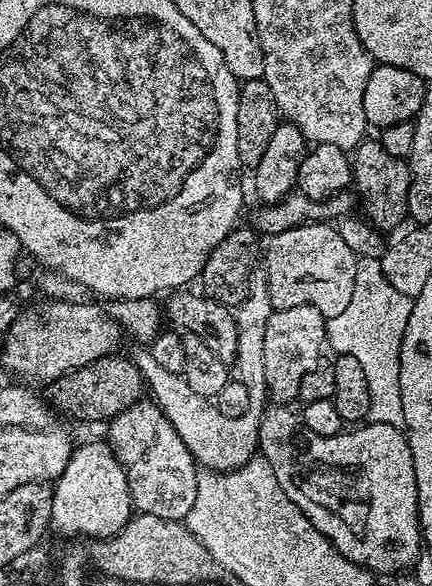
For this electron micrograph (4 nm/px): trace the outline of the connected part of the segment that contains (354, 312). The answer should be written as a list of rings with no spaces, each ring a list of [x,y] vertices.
[[[360,259],[356,262],[354,291],[350,295],[350,303],[339,315],[329,317],[326,321],[326,341],[329,346],[332,344],[333,354],[358,359],[358,363],[362,363],[362,367],[368,370],[369,420],[386,422],[396,428],[401,428],[405,419],[402,410],[402,391],[400,390],[400,348],[402,339],[406,335],[406,323],[410,323],[412,303],[413,298],[402,295],[402,291],[398,291],[398,287],[389,283],[379,260]]]

